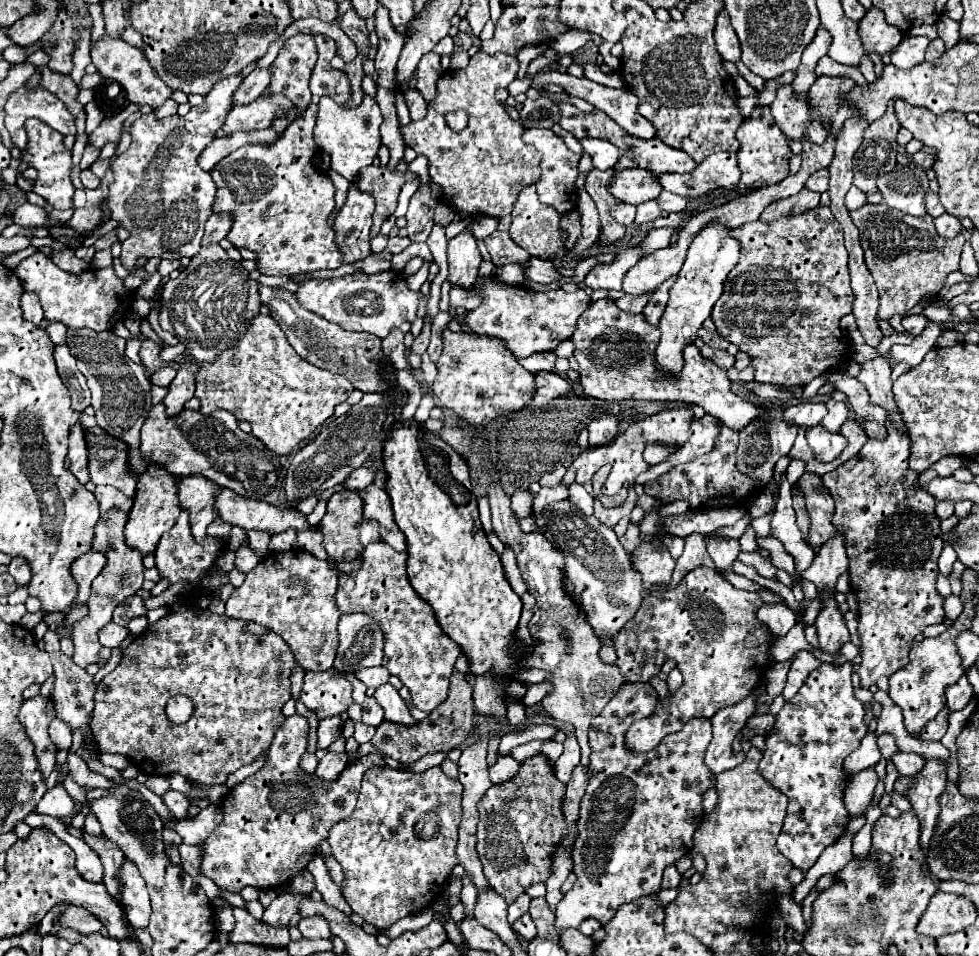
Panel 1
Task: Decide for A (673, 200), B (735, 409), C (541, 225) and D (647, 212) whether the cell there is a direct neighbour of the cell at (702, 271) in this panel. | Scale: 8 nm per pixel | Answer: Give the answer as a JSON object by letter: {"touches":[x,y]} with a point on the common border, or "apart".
{"A":"apart","B":{"touches":[655,358]},"C":"apart","D":"apart"}

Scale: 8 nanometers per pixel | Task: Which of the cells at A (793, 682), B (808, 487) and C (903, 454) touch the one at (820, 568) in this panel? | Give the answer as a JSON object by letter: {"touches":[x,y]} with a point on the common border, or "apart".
{"A":"apart","B":{"touches":[828,539]},"C":{"touches":[845,547]}}

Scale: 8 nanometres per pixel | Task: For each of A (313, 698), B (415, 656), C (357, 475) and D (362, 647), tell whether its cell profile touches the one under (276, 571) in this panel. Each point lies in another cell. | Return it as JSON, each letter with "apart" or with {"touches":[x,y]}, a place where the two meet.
{"A":{"touches":[319,671]},"B":{"touches":[333,597]},"C":"apart","D":{"touches":[338,640]}}

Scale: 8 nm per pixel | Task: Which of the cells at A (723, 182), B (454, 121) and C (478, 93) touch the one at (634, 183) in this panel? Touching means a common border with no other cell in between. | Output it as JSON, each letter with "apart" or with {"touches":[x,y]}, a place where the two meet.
{"A":{"touches":[659,182]},"B":"apart","C":"apart"}

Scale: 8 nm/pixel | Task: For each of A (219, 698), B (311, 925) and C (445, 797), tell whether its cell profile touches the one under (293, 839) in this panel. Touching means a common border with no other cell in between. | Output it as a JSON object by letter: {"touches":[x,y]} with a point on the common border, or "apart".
{"A":{"touches":[275,732]},"B":"apart","C":{"touches":[357,798]}}

